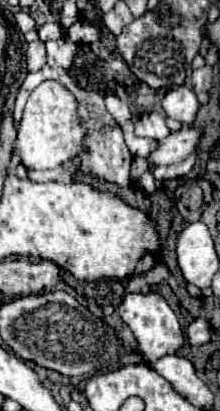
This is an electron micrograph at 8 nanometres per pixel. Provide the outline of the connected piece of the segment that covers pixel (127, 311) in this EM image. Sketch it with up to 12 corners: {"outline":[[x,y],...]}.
{"outline":[[158,293],[118,307],[150,365],[184,343],[176,313]]}

